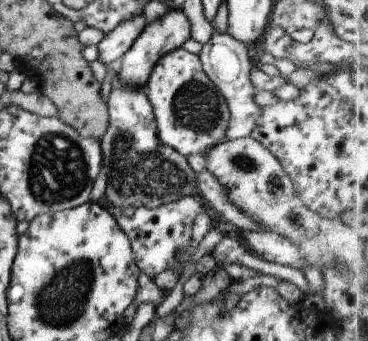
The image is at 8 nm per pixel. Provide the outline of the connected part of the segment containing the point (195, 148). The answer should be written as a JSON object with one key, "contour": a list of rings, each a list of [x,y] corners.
{"contour":[[[180,46],[160,56],[150,69],[144,91],[152,108],[160,143],[186,157],[204,155],[212,145],[225,140],[224,129],[229,117],[226,100],[204,75],[196,54]]]}

